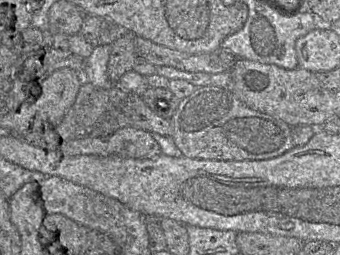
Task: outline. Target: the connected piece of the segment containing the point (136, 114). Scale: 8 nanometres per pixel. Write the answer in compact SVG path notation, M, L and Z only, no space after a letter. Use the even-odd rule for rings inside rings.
M89 82L82 83L74 104L57 126L31 131L29 134L20 137L42 149L57 150L64 141L108 136L124 127L133 127L149 133L156 132L162 136L172 137L171 119L156 114L147 106L141 96L125 91L118 85L99 88Z

